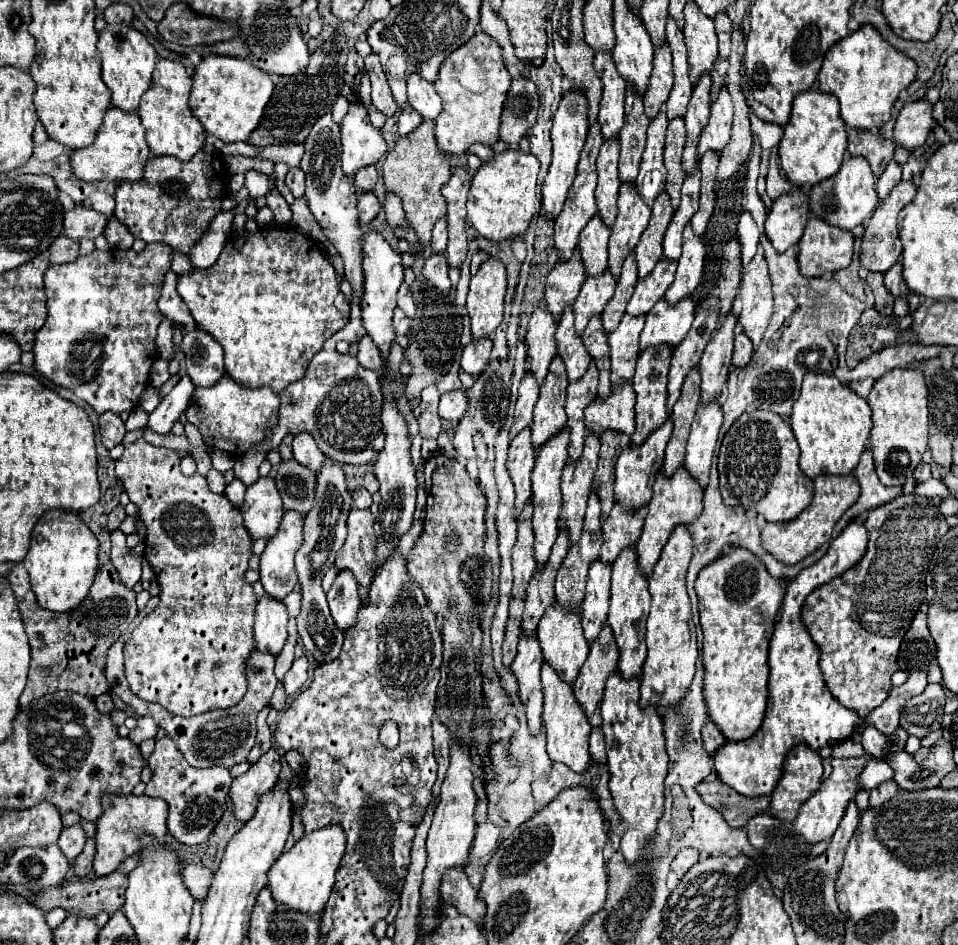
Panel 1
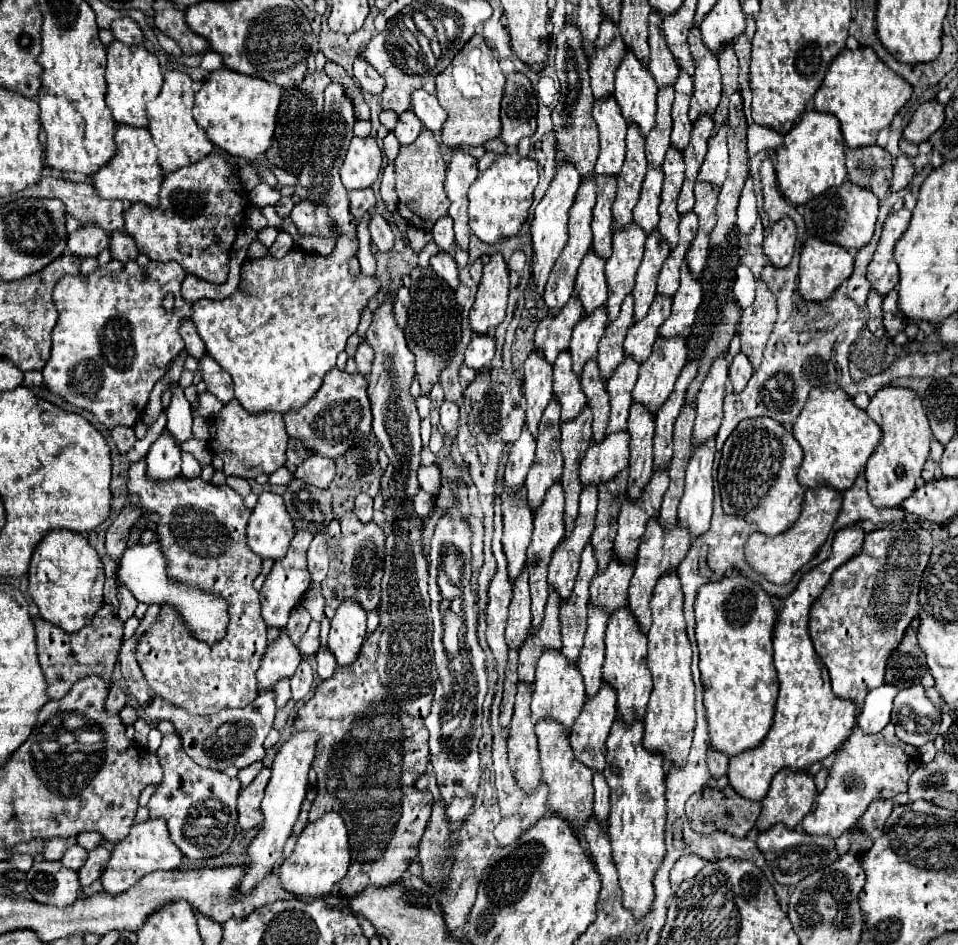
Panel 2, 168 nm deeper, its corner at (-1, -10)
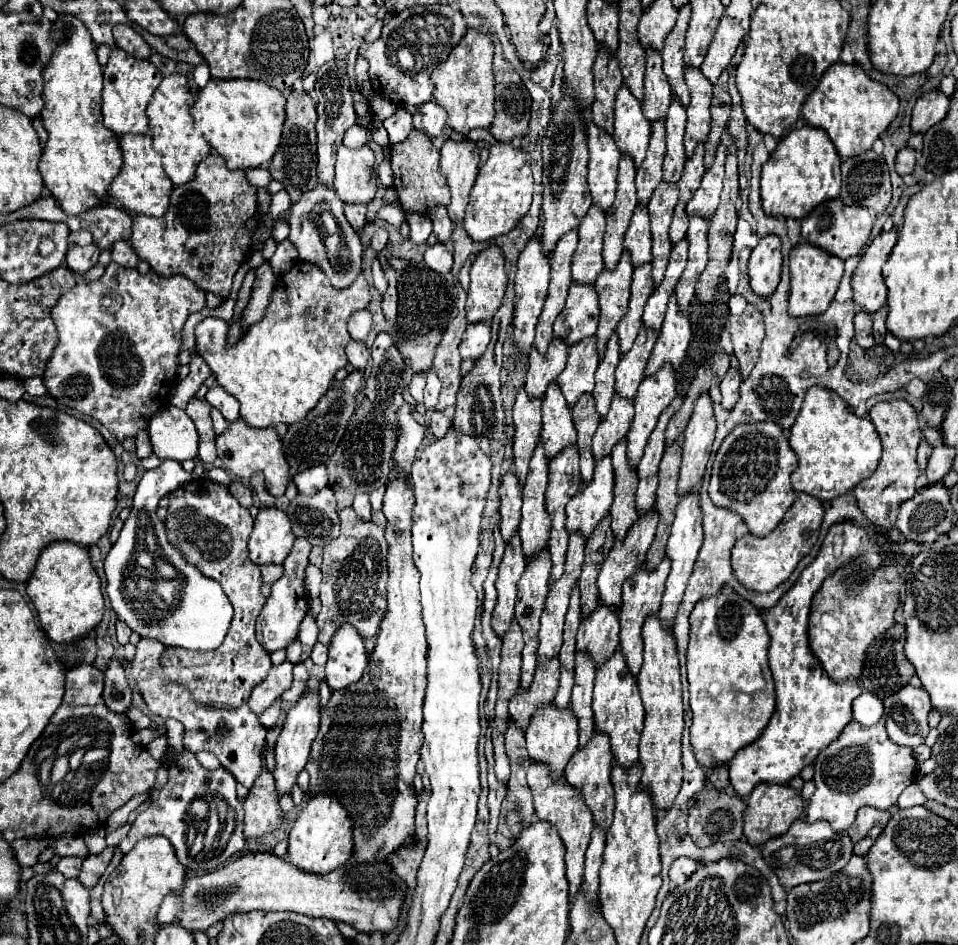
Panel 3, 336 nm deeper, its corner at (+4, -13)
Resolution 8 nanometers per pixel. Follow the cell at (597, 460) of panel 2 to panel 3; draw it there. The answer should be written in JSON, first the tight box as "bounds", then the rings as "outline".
{"bounds":[567,456,615,538],"outline":[[[603,456],[595,462],[595,474],[591,482],[581,484],[575,496],[571,496],[567,504],[567,526],[569,532],[583,532],[587,538],[597,520],[601,520],[611,504],[613,504],[613,488],[615,488],[615,474],[609,456]]]}

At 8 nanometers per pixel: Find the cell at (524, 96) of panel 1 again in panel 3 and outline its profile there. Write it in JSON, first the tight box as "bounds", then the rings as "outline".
{"bounds":[489,46,531,142],"outline":[[[495,46],[495,60],[493,60],[493,74],[497,80],[495,86],[495,120],[489,128],[497,142],[511,142],[515,136],[525,136],[529,130],[529,110],[531,110],[531,96],[523,86],[519,74],[505,62],[501,54],[501,46]]]}

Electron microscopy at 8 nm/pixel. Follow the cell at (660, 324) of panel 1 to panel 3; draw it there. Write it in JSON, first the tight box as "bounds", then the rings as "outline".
{"bounds":[627,364,675,466],"outline":[[[665,364],[657,374],[645,376],[639,384],[635,396],[635,416],[631,422],[631,430],[627,434],[627,454],[633,466],[641,460],[643,448],[653,432],[659,414],[671,404],[675,398],[675,370],[671,364]]]}

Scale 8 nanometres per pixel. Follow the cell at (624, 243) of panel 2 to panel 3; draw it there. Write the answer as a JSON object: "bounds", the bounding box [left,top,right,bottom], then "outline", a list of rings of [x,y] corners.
{"bounds":[595,252,633,356],"outline":[[[623,252],[619,264],[613,270],[603,270],[595,280],[599,292],[599,328],[597,328],[597,350],[599,356],[605,352],[605,344],[611,332],[617,328],[619,320],[625,316],[629,304],[629,286],[631,286],[633,262],[631,254]]]}

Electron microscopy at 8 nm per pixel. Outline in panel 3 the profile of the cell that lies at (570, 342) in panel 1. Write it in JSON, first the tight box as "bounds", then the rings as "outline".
{"bounds":[543,382,577,458],"outline":[[[551,382],[543,398],[543,446],[547,458],[553,458],[563,446],[577,442],[577,430],[571,420],[571,408],[565,402],[557,382]]]}

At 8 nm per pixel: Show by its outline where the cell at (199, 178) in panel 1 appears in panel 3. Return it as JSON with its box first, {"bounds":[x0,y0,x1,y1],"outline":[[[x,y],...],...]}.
{"bounds":[129,152,257,300],"outline":[[[211,152],[197,166],[191,182],[173,188],[169,208],[163,216],[133,216],[129,244],[157,274],[183,274],[201,290],[225,300],[231,292],[235,272],[249,256],[251,236],[257,224],[257,188],[245,180],[245,170],[229,170],[225,158]]]}

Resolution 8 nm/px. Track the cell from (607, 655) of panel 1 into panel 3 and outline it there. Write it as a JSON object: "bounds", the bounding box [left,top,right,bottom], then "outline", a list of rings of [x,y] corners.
{"bounds":[565,730,613,830],"outline":[[[595,730],[591,740],[587,742],[587,746],[577,748],[565,768],[567,782],[571,786],[577,786],[583,792],[585,802],[591,808],[595,822],[601,822],[601,826],[605,826],[605,830],[609,828],[609,818],[613,816],[613,786],[609,780],[611,760],[613,760],[613,754],[611,754],[611,746],[609,746],[609,736]]]}

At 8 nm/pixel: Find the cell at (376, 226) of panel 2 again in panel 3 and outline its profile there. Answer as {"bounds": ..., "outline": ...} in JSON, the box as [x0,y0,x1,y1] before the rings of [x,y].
{"bounds":[371,228,387,252],"outline":[[[377,228],[377,232],[371,238],[371,248],[381,252],[385,246],[387,246],[387,230],[385,228]]]}

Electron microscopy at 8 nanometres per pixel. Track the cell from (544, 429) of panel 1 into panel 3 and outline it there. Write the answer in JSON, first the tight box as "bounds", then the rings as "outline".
{"bounds":[519,440,551,558],"outline":[[[539,440],[529,464],[529,474],[523,490],[523,508],[521,508],[523,518],[519,524],[519,534],[525,558],[543,550],[549,538],[551,516],[545,508],[547,486],[549,486],[549,458],[545,456],[543,444]]]}

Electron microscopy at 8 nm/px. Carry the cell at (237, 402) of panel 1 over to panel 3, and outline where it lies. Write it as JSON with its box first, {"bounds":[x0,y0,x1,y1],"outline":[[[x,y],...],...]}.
{"bounds":[215,420,289,496],"outline":[[[235,420],[229,424],[229,428],[223,434],[217,434],[215,438],[217,454],[225,470],[235,474],[237,478],[247,480],[253,472],[263,472],[265,486],[271,496],[281,496],[289,482],[289,466],[283,456],[283,446],[277,430],[273,426],[269,428],[251,428],[245,420]]]}

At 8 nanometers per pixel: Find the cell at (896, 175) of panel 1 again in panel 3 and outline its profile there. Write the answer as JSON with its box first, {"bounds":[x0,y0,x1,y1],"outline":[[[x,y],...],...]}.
{"bounds":[895,148,915,178],"outline":[[[901,148],[897,154],[897,162],[895,162],[897,174],[903,178],[903,176],[911,174],[913,168],[915,168],[915,152],[911,148]]]}

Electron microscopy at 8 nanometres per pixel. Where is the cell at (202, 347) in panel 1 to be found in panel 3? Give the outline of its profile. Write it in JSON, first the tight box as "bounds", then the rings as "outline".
{"bounds":[207,386,239,422],"outline":[[[211,386],[209,388],[207,402],[211,406],[215,406],[225,416],[225,420],[229,420],[229,422],[239,418],[239,402],[229,392],[225,392],[221,386]]]}

